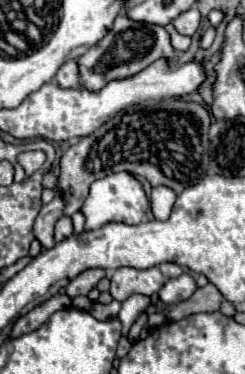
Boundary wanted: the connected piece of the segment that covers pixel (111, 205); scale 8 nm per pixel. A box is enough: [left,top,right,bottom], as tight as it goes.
[81,173,149,231]

